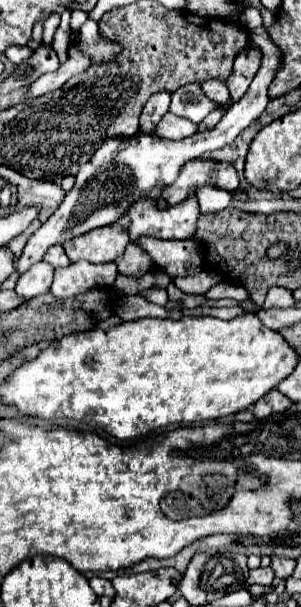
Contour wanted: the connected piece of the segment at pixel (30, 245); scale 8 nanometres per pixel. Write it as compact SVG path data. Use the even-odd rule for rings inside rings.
M266 29L252 31L250 39L262 51L262 65L260 65L254 81L250 83L250 89L246 91L246 95L230 105L230 109L224 113L224 117L220 119L216 129L210 129L204 133L194 133L194 135L180 139L180 141L160 139L156 135L146 135L146 133L138 133L132 139L106 139L106 143L102 143L102 147L98 147L98 151L96 151L96 153L104 153L104 155L92 155L90 163L80 167L76 181L74 181L74 187L66 193L60 207L28 239L22 257L16 259L16 271L18 273L28 271L34 263L42 261L48 247L52 247L56 243L66 243L72 237L78 237L86 231L92 231L96 227L104 227L104 225L118 221L122 215L128 213L130 203L134 203L134 199L146 199L146 197L158 199L160 193L164 191L164 187L168 187L176 181L178 171L182 169L182 165L186 161L196 159L196 157L204 157L210 151L222 149L224 145L232 143L252 121L256 121L270 101L268 85L274 81L278 67L282 67L282 53L278 51L278 47L274 47L274 41L270 39ZM78 205L88 205L90 215L84 217L82 213L78 213L76 211ZM72 219L74 219L74 229L72 229Z

